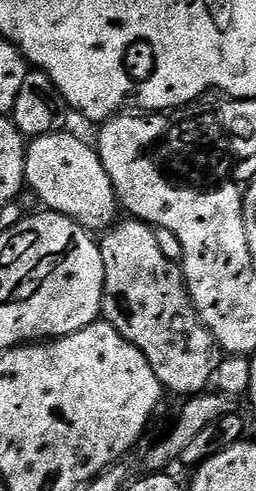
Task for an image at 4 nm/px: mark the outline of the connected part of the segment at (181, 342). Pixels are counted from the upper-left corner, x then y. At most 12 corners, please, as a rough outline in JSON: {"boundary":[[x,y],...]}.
{"boundary":[[134,217],[100,239],[101,314],[167,392],[220,359],[181,266]]}

